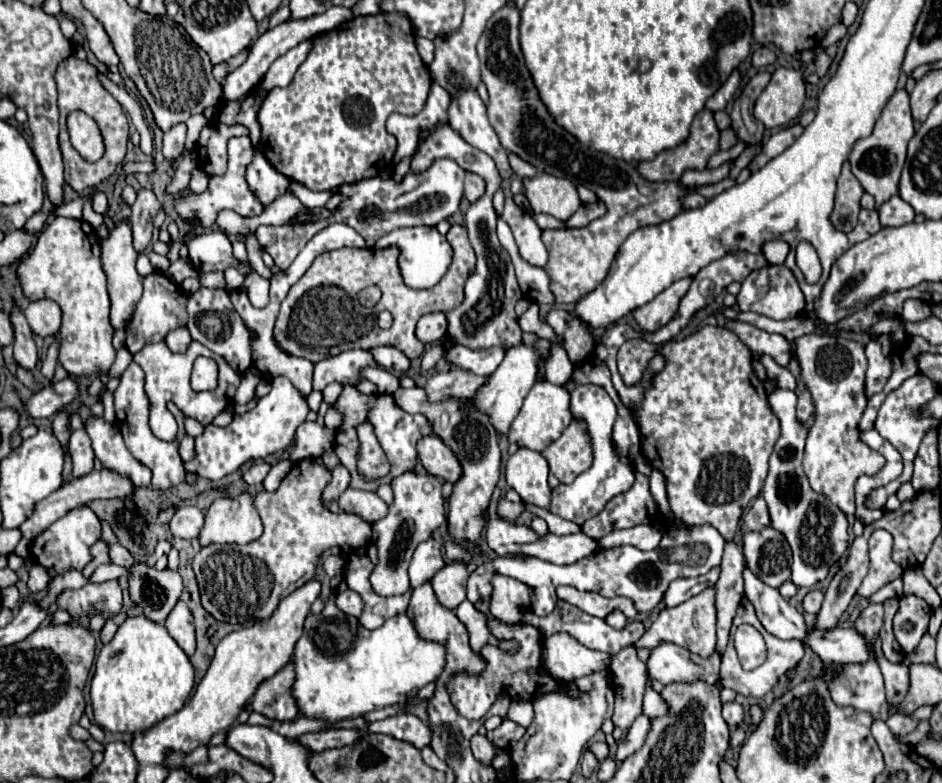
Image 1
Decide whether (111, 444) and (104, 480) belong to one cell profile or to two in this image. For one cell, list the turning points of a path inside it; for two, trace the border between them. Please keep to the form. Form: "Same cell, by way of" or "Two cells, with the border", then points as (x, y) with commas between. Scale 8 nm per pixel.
Two cells, with the border (103, 468), (116, 472), (120, 476), (125, 476), (135, 487)

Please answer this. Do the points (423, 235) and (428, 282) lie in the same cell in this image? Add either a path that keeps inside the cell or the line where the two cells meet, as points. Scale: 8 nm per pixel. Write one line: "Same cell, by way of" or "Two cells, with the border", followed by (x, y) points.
Same cell, by way of (423, 259)

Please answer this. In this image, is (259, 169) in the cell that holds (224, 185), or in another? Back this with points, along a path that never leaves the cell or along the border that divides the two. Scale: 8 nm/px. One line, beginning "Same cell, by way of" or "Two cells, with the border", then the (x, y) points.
Two cells, with the border (247, 175), (249, 187), (257, 194), (257, 199), (260, 199), (261, 203), (265, 204), (265, 207)

